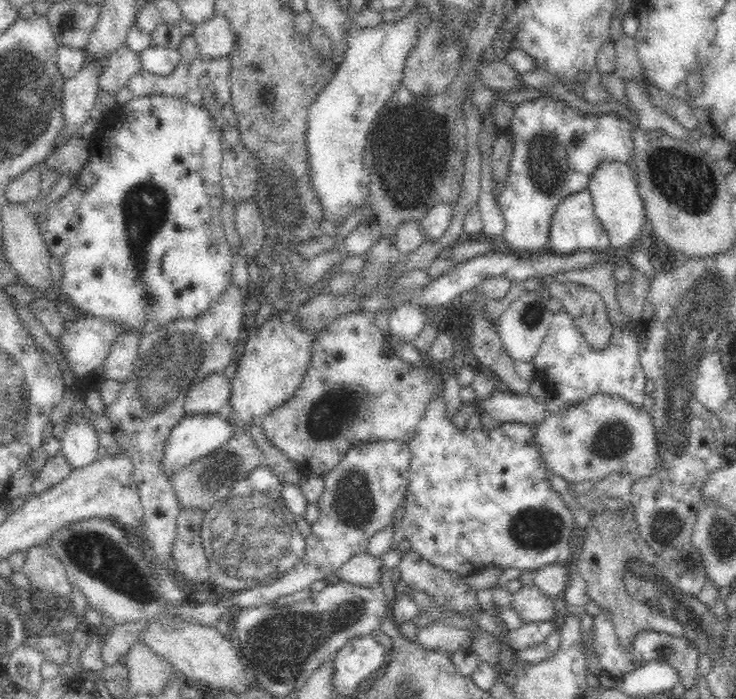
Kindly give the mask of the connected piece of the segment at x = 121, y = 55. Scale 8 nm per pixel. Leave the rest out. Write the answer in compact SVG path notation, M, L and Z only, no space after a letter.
M124 46L110 56L110 60L100 76L98 88L104 92L110 92L110 94L118 94L118 90L122 90L130 82L130 78L140 72L142 72L140 54L132 52L128 46Z

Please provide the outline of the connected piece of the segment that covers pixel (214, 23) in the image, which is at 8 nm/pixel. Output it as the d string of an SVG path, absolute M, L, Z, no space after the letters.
M214 14L212 18L196 26L194 40L202 52L202 58L210 62L220 56L228 56L234 50L236 36L230 30L230 20L226 16Z

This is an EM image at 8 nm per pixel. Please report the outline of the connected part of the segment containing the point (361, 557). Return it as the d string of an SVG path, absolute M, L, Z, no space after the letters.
M356 554L348 564L344 564L336 576L342 582L356 584L356 586L382 586L382 558L374 558L370 554Z

